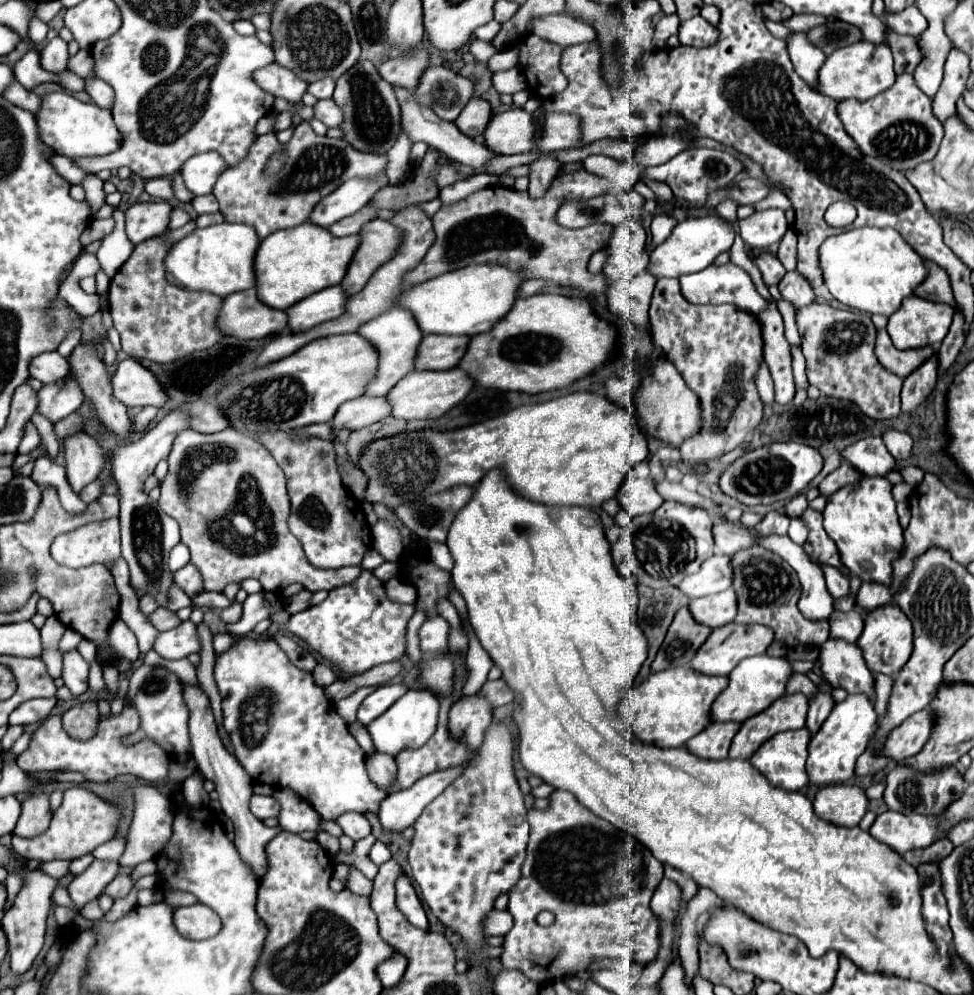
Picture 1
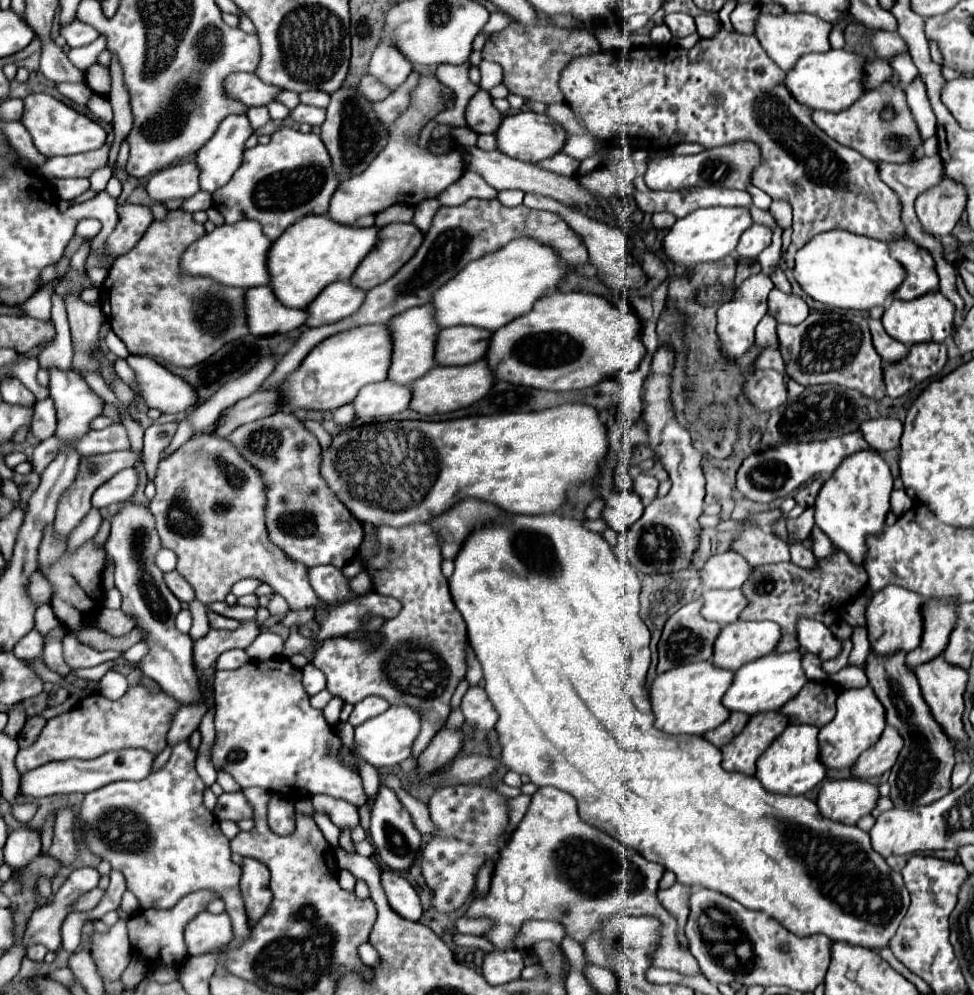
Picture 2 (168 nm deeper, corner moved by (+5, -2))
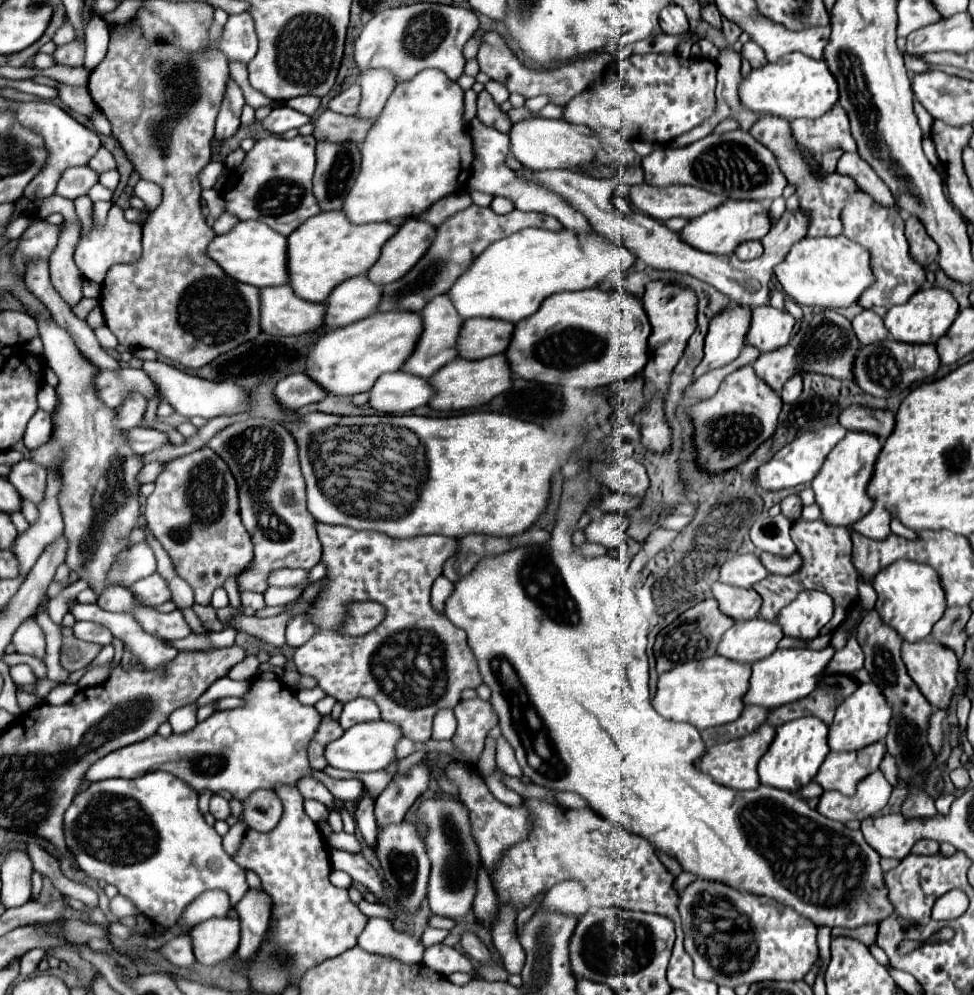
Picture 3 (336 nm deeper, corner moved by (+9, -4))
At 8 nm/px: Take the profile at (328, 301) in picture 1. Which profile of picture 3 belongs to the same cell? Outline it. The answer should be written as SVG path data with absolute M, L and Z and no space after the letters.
M366 275L344 281L330 293L326 301L328 311L324 327L344 327L372 315L378 307L378 297L382 297L382 287L372 283Z

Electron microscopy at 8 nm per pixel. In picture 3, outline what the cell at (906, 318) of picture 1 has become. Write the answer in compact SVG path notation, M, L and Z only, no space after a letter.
M924 287L918 289L906 303L892 307L884 317L884 323L896 341L936 343L950 329L956 315L958 315L958 301L952 297L950 291L940 287Z

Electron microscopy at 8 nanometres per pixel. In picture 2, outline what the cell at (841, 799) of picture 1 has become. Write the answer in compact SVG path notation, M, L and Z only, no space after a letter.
M826 777L818 789L816 805L822 811L822 815L826 815L826 819L854 825L860 817L868 815L876 807L876 801L878 801L876 785L872 785L864 779L830 779L830 777Z

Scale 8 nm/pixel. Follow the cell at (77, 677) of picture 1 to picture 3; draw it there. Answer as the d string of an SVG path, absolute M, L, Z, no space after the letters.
M34 617L26 619L16 629L16 633L12 635L12 645L16 647L16 653L28 653L28 655L34 655L38 659L44 659L46 641L44 641L44 633L38 627Z

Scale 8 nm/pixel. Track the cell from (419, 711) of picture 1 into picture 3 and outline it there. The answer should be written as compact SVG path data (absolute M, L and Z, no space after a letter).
M370 721L370 723L360 723L344 731L344 735L336 741L330 741L324 747L324 757L330 767L352 771L352 773L368 773L368 771L380 771L386 769L394 761L394 747L396 741L402 737L398 725L386 723L386 721Z

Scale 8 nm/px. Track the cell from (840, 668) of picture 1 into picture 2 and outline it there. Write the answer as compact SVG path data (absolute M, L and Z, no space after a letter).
M812 619L798 621L798 643L804 651L816 653L822 661L836 659L842 653L842 641L838 641L824 623Z

